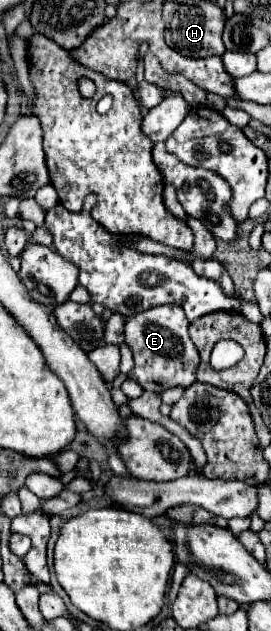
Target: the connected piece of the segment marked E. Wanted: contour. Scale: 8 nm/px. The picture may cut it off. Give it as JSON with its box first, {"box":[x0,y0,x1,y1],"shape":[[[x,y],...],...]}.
{"box":[125,305,199,393],"shape":[[[179,305],[151,307],[127,319],[125,341],[135,357],[131,379],[135,379],[145,391],[163,393],[169,387],[189,387],[195,383],[199,353],[187,333],[187,327],[189,321]]]}

